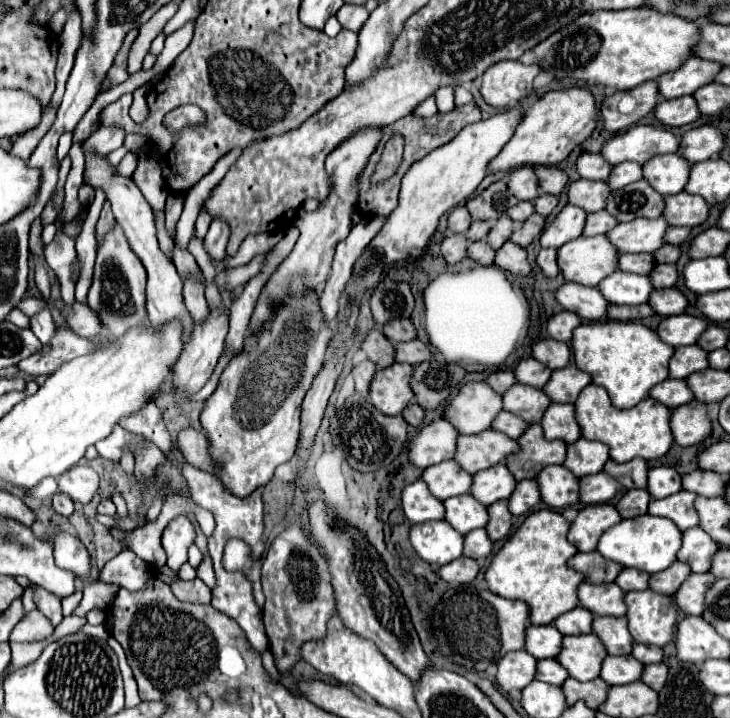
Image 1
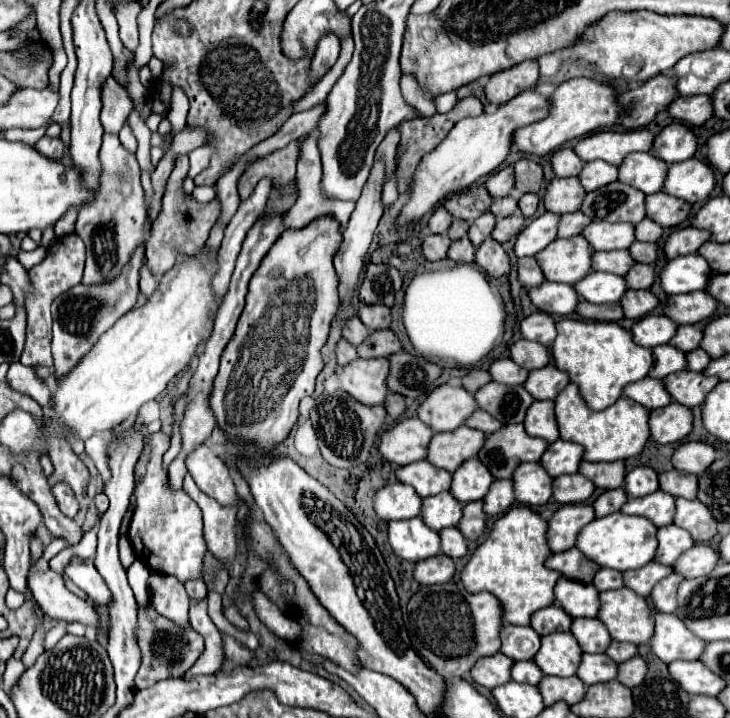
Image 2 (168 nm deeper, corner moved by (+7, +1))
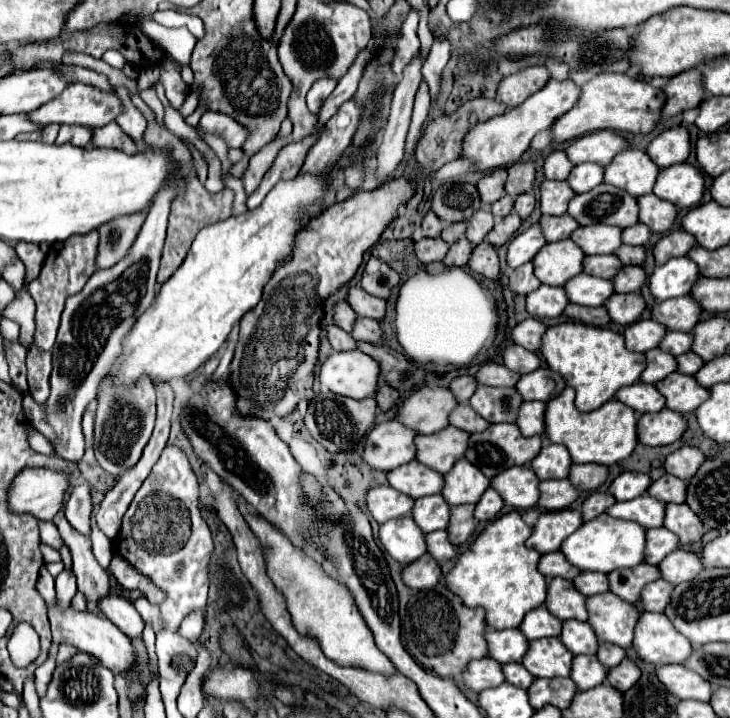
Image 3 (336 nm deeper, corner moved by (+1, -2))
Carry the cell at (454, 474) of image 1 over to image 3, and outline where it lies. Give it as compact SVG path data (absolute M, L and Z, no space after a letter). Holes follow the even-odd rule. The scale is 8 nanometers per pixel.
M409 461L401 467L395 467L387 473L387 481L393 489L409 495L409 497L425 497L435 495L443 489L443 475L427 469L419 461Z

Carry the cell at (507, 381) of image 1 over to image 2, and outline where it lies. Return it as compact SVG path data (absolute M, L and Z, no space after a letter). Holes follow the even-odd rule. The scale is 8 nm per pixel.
M473 368L465 378L463 378L463 384L469 392L477 392L481 386L485 386L487 382L491 382L491 374L487 370L481 370L481 368Z

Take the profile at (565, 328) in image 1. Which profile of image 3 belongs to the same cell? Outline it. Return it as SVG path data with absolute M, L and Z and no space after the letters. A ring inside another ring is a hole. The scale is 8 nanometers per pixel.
M529 317L529 319L517 323L517 325L511 329L511 339L513 339L517 345L529 349L529 351L537 351L539 345L541 345L541 337L543 337L545 329L547 329L547 327L545 327L541 321Z

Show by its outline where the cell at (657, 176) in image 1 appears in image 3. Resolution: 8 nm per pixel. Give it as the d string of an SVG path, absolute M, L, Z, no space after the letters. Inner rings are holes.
M629 147L617 153L613 161L605 167L603 183L623 189L633 197L639 197L653 191L657 175L659 175L659 167L653 165L647 153Z

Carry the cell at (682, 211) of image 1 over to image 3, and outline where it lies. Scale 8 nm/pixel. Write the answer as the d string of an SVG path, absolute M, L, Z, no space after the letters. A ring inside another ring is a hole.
M653 193L637 197L637 205L639 205L639 223L647 225L653 233L671 231L677 215L675 205L655 197Z

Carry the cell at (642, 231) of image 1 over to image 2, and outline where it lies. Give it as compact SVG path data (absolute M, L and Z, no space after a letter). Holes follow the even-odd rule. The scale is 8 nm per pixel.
M591 222L583 236L593 246L593 250L623 250L635 242L635 224L611 224L611 222Z

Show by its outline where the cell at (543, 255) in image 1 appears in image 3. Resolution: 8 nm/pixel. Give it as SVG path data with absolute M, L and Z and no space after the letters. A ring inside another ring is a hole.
M525 263L521 267L517 267L511 275L509 275L509 289L517 295L529 295L531 291L535 291L541 285L541 281L533 275L533 265Z

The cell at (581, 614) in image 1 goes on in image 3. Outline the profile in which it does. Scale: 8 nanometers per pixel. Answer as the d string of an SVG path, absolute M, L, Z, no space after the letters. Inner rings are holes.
M541 605L537 609L531 609L521 625L519 631L531 641L531 639L541 639L541 637L559 637L559 625L561 621L557 617L551 617L547 609Z

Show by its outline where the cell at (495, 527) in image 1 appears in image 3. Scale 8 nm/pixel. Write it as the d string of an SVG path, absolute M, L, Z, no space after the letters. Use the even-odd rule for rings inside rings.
M455 505L451 507L451 519L447 525L447 535L453 545L465 543L475 529L475 517L473 517L475 505Z

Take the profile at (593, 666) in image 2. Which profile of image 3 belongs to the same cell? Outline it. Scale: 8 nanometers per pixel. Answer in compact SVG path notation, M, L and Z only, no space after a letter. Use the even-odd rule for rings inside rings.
M595 655L593 657L573 657L569 679L573 679L579 691L601 685L605 681L605 675L607 675L607 669L603 669L603 665L595 661Z

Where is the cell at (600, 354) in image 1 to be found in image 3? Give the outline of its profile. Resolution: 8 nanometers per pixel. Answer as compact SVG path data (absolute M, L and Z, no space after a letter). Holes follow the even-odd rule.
M577 321L549 327L543 335L539 351L547 367L551 371L557 371L565 379L565 383L577 391L575 407L583 413L599 409L599 405L613 399L621 387L635 383L645 365L643 353L631 353L625 349L623 335L611 329L591 327Z

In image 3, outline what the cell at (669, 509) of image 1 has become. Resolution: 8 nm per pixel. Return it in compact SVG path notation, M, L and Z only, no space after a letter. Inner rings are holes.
M645 493L641 497L635 497L631 501L615 503L605 513L615 519L627 519L637 521L643 527L661 527L663 525L663 501L655 501L653 497L647 497Z

